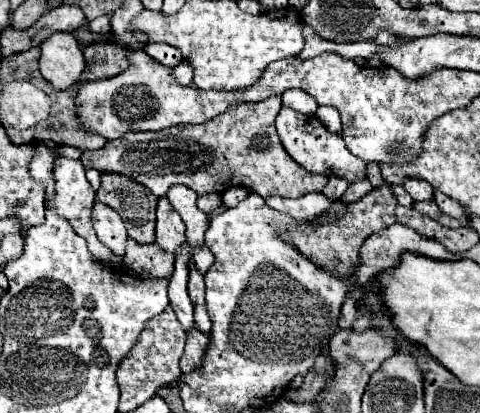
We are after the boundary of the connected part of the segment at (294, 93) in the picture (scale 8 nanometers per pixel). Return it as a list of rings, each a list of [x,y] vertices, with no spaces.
[[[286,90],[286,94],[282,94],[282,106],[288,106],[302,114],[314,114],[318,102],[314,102],[314,98],[302,90]]]

